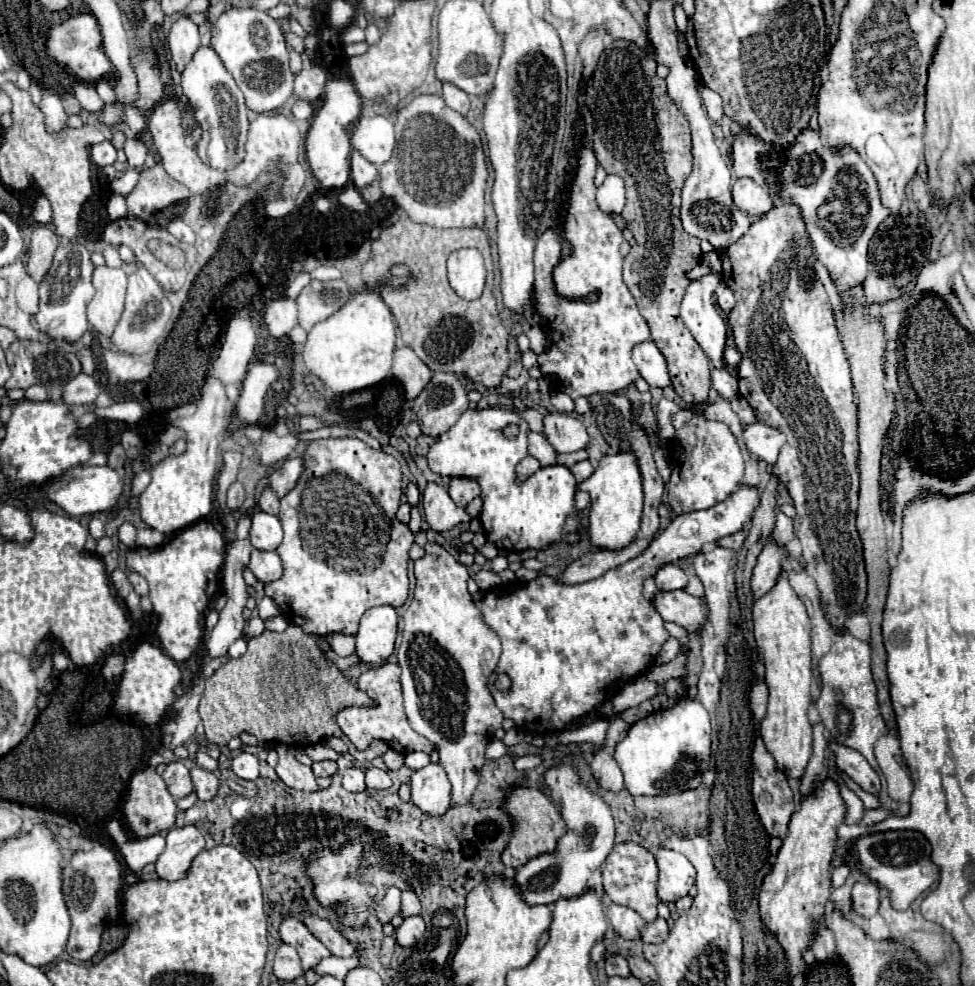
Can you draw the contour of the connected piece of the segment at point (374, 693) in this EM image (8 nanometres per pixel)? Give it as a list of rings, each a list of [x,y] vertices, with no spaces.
[[[384,662],[380,666],[372,666],[368,668],[360,678],[358,678],[358,688],[362,692],[366,692],[376,704],[374,706],[348,706],[336,712],[334,720],[340,726],[340,730],[350,738],[350,742],[358,748],[364,750],[370,746],[372,740],[382,740],[386,742],[392,750],[400,752],[400,754],[410,754],[410,752],[426,752],[432,754],[432,750],[436,750],[434,744],[430,744],[430,740],[426,740],[424,736],[416,734],[404,714],[404,706],[402,706],[402,688],[400,688],[400,668],[394,662]]]

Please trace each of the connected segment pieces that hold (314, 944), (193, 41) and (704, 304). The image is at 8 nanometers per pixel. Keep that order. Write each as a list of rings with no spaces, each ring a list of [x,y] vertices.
[[[290,916],[280,924],[280,938],[298,950],[304,970],[314,968],[322,958],[330,956],[330,950],[318,938],[314,938],[298,918]]]
[[[182,14],[172,24],[170,36],[168,36],[168,46],[170,46],[170,52],[172,52],[172,60],[176,62],[178,70],[182,72],[184,66],[190,62],[192,54],[196,52],[196,48],[200,46],[198,26],[186,14]]]
[[[708,274],[708,276],[702,276],[702,278],[694,280],[686,290],[680,314],[682,314],[682,320],[684,320],[686,328],[692,332],[694,340],[700,344],[700,348],[710,358],[712,366],[722,370],[726,366],[724,356],[722,356],[724,354],[724,344],[726,344],[726,318],[724,318],[722,312],[718,312],[716,302],[714,302],[714,290],[716,290],[718,284],[720,284],[720,278],[716,274]]]

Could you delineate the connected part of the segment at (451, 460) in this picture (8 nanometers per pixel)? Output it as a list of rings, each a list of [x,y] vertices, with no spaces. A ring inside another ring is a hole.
[[[482,408],[482,410],[466,410],[458,422],[444,432],[442,436],[436,436],[430,450],[428,450],[428,466],[432,472],[440,474],[440,476],[470,476],[470,480],[478,480],[480,484],[480,498],[484,502],[482,514],[480,514],[480,522],[484,528],[484,534],[488,538],[488,542],[496,544],[496,548],[500,550],[508,550],[508,552],[522,552],[522,550],[544,550],[552,544],[558,542],[568,542],[568,544],[576,544],[582,540],[582,530],[574,530],[574,532],[564,532],[564,524],[566,518],[576,514],[576,478],[572,476],[572,472],[566,466],[554,464],[554,466],[546,466],[536,470],[532,476],[528,476],[526,480],[518,482],[516,478],[516,466],[528,456],[528,448],[526,448],[526,434],[528,434],[528,426],[526,422],[508,410],[500,410],[500,408]],[[508,426],[518,426],[518,436],[508,438],[504,434],[504,430]]]

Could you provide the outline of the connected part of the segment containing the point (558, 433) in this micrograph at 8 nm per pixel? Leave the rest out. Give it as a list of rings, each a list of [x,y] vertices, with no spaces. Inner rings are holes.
[[[560,412],[544,416],[544,436],[558,454],[584,450],[588,444],[588,434],[582,422]]]

